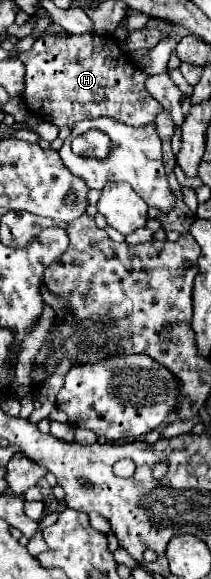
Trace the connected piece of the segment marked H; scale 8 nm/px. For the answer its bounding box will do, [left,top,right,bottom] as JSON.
[19,33,163,127]

